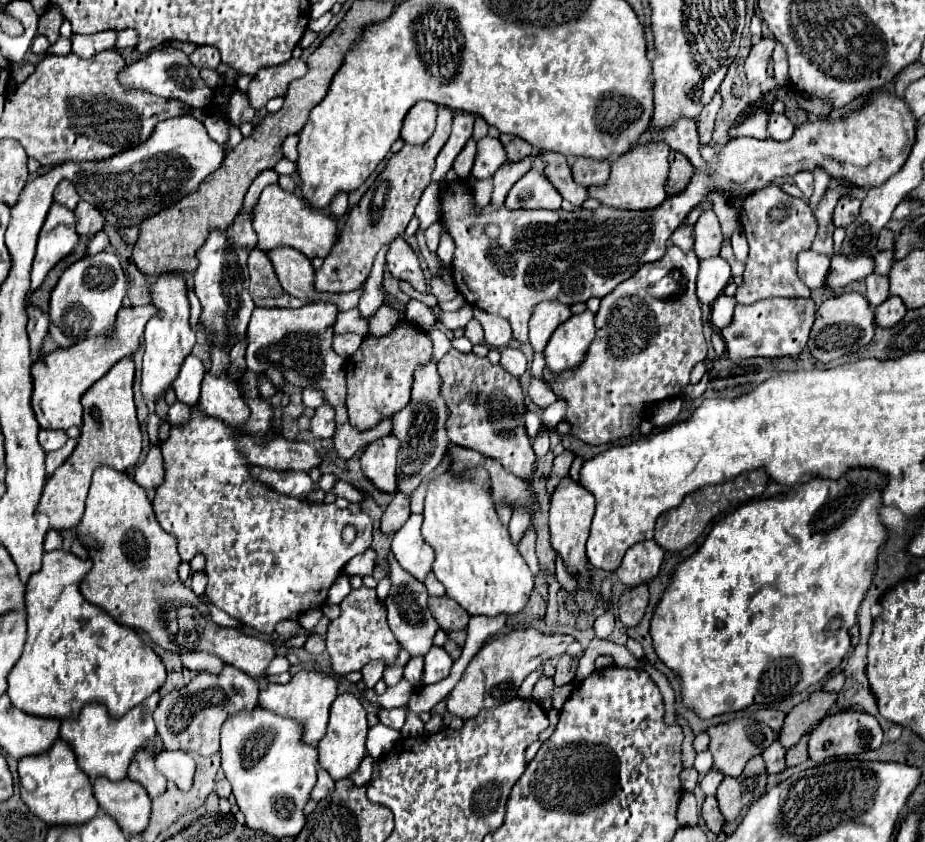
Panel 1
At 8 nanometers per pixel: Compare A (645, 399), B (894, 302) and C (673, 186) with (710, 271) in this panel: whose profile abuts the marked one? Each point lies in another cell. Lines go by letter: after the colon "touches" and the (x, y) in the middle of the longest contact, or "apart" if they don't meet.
A: touches (695, 283)
B: apart
C: apart

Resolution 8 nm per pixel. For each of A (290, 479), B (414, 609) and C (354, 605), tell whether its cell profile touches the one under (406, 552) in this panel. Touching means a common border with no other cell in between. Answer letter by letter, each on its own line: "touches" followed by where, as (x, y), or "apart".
A: apart
B: touches (405, 569)
C: apart

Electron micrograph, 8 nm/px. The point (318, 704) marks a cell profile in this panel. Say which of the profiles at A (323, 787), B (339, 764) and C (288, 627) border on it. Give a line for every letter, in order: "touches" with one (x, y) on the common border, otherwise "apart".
A: apart
B: touches (328, 719)
C: apart

